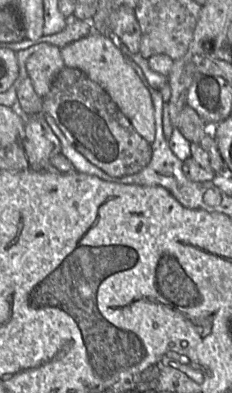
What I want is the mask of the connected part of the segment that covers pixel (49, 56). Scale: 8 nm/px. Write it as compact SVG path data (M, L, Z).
M54 45L41 47L27 59L26 67L35 92L39 97L45 97L53 80L65 67L61 49Z

